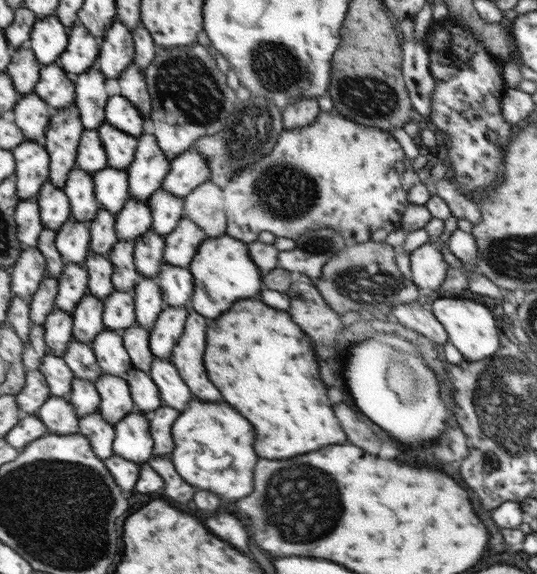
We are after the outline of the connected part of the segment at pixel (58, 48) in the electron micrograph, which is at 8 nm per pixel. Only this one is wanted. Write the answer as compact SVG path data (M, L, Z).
M56 16L39 18L32 30L29 46L43 66L59 62L68 49L70 33Z

